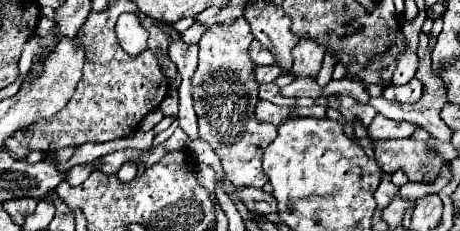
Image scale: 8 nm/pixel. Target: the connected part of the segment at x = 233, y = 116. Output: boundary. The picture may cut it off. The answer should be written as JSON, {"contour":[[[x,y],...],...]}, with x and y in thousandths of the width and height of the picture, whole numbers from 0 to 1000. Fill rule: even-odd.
{"contour":[[[530,69],[504,104],[461,104],[439,147],[430,303],[417,329],[417,424],[435,537],[435,597],[448,606],[474,667],[491,771],[509,805],[570,814],[583,762],[570,736],[570,667],[600,597],[596,537],[570,537],[552,519],[552,450],[561,433],[561,364],[552,355],[552,268],[539,242],[548,182],[543,104]]]}

